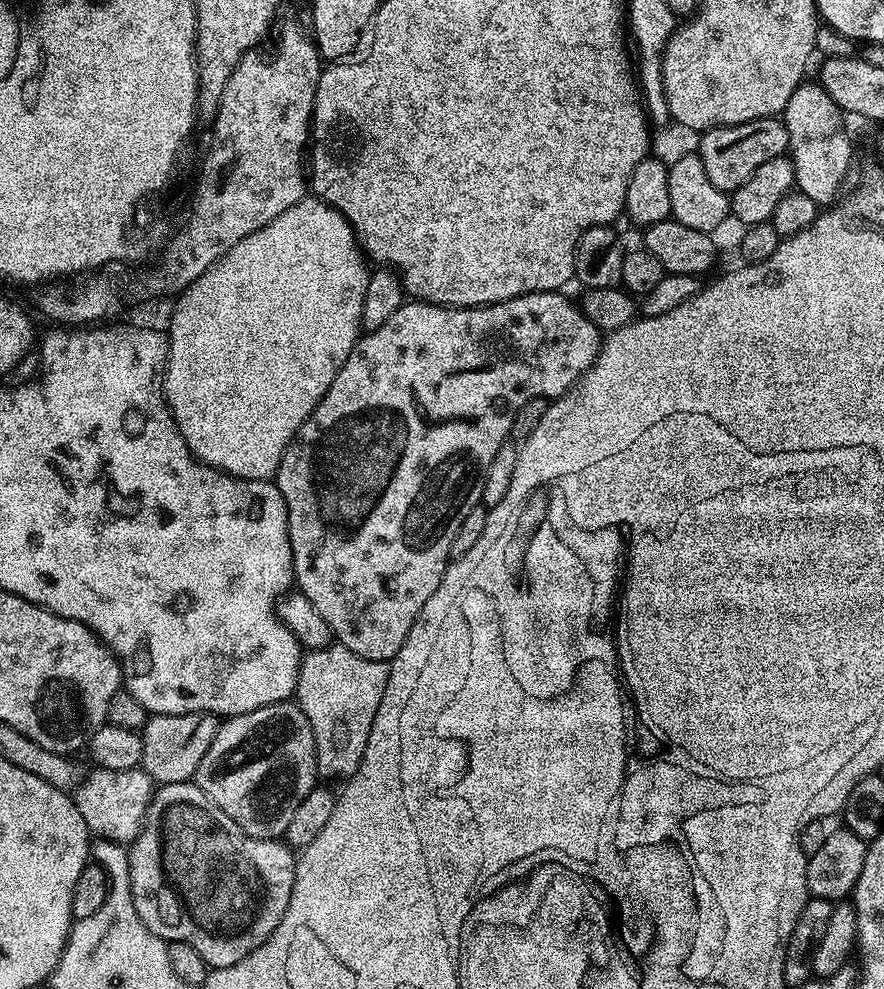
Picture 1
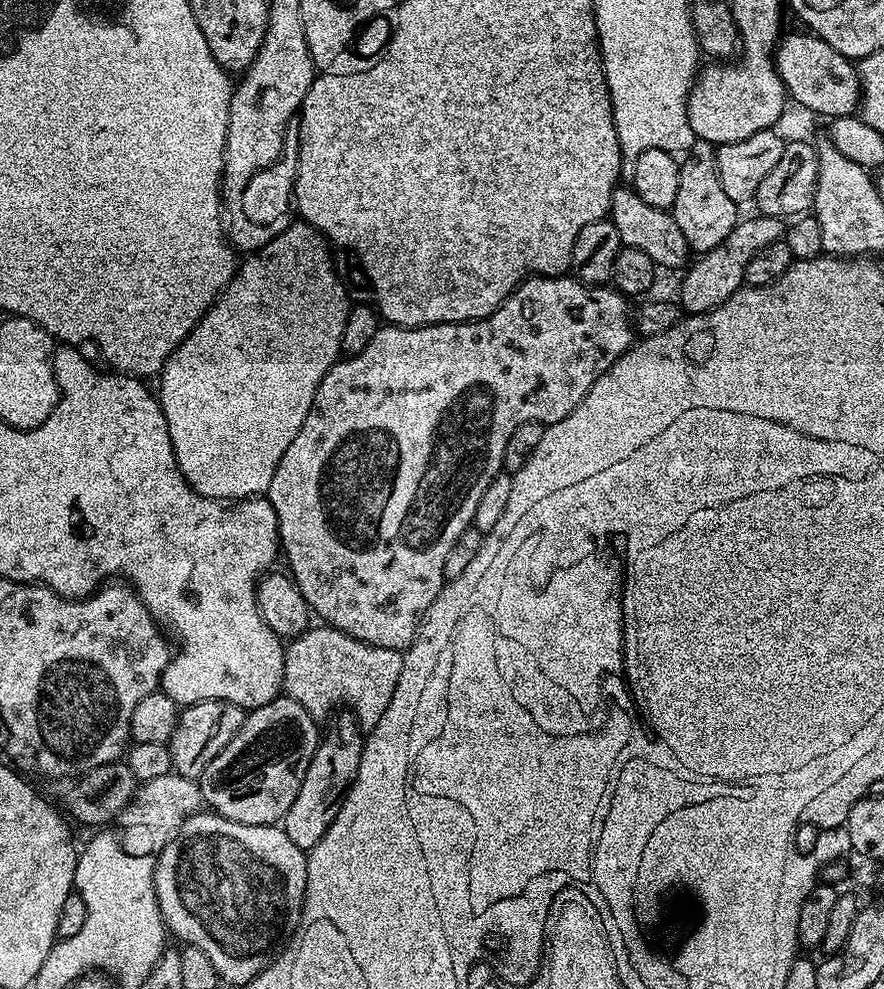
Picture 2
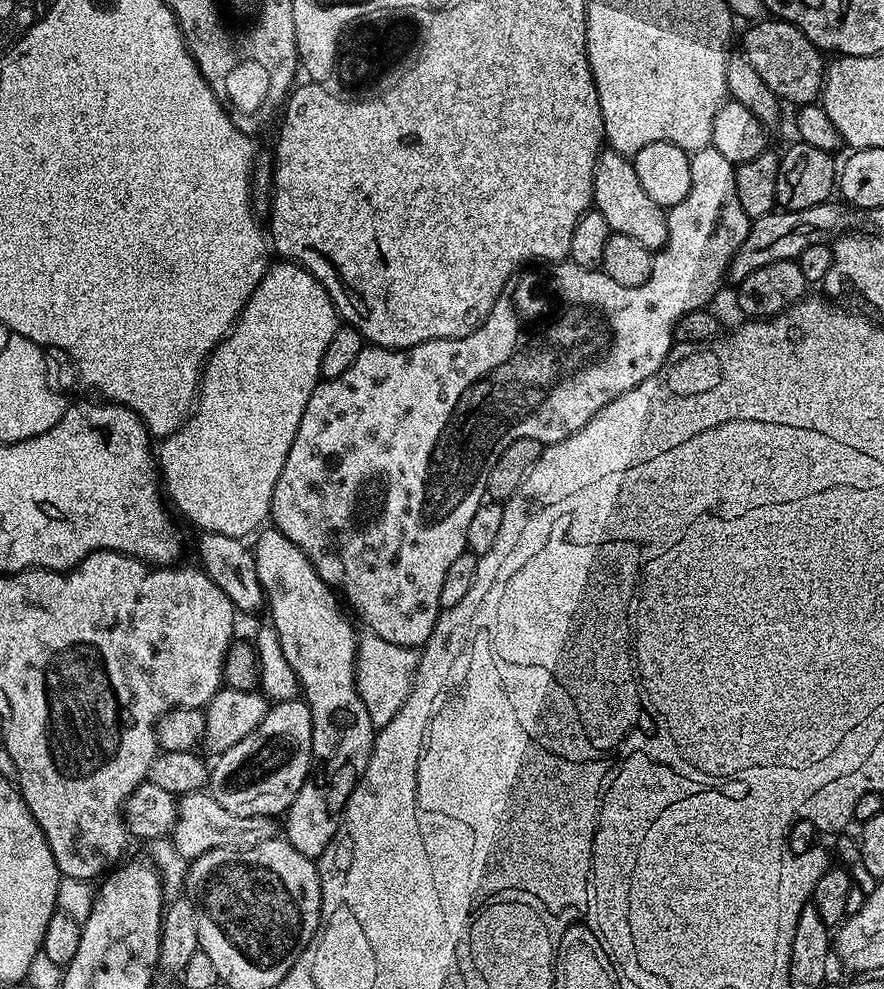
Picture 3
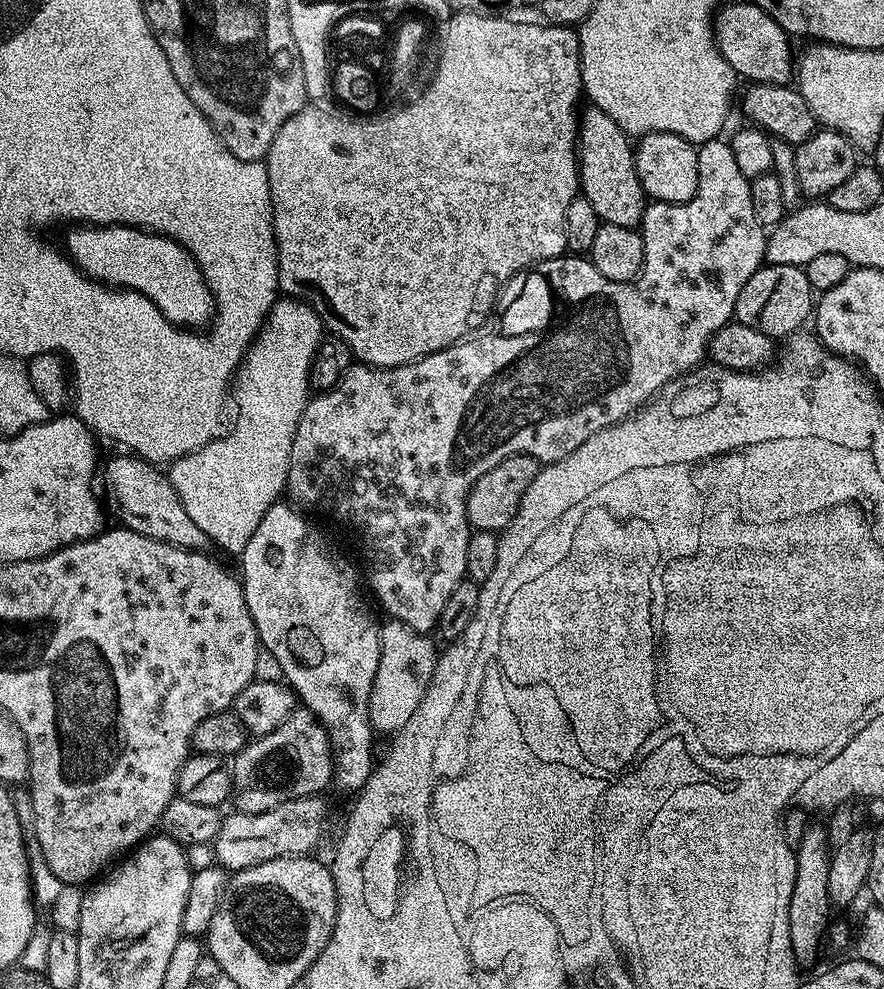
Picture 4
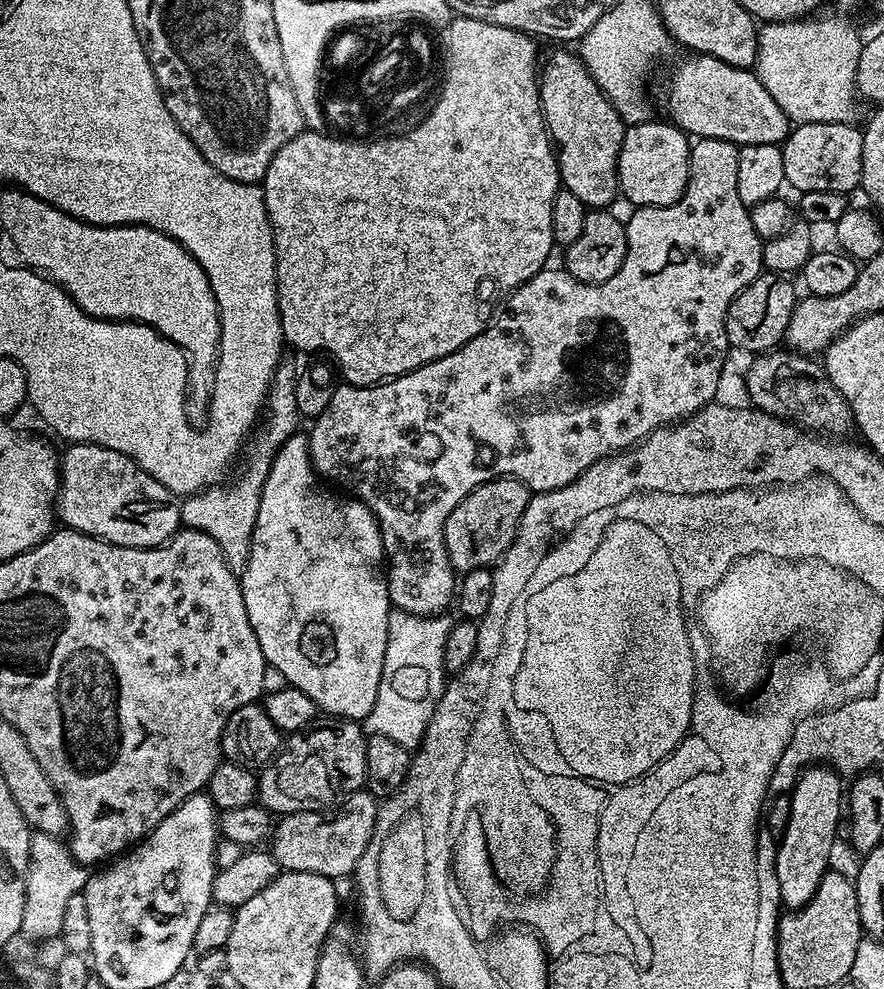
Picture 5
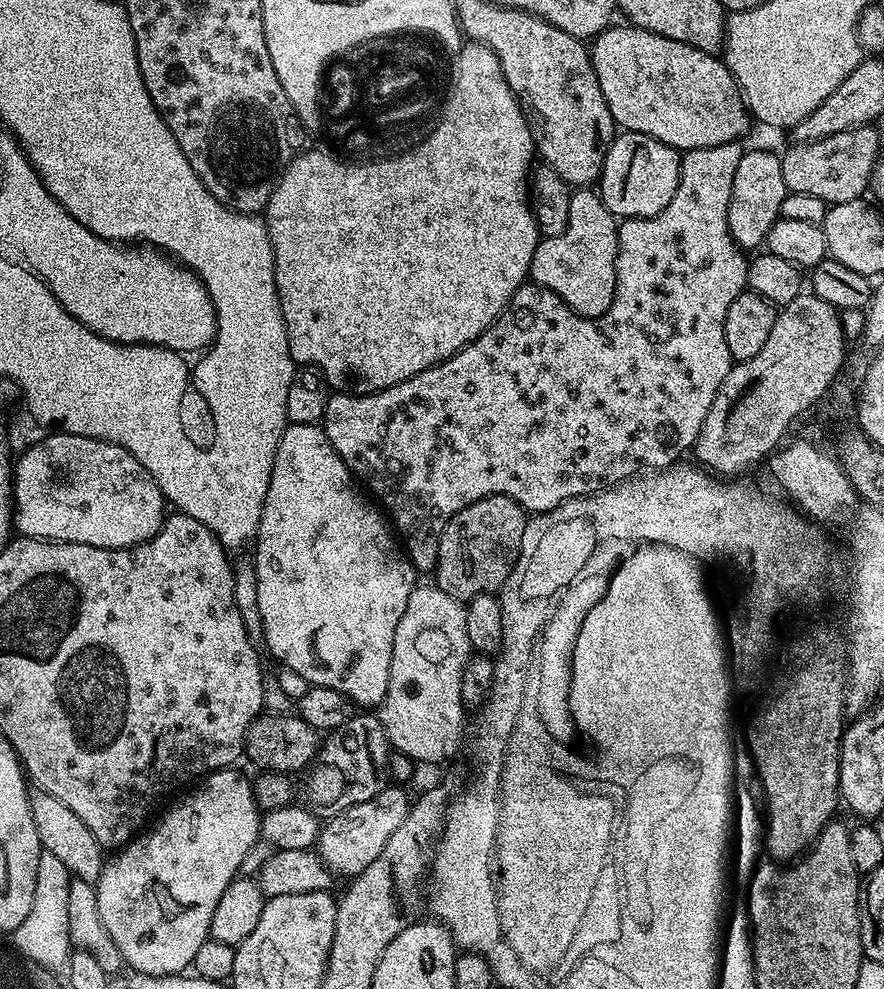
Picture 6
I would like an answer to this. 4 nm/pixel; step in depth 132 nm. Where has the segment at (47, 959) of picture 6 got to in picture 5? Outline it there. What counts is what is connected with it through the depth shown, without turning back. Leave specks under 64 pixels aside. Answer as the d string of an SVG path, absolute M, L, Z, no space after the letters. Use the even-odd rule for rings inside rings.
M33 831L30 838L30 858L28 870L24 873L24 909L22 910L22 926L20 936L28 940L52 940L59 937L64 931L64 919L66 918L66 906L70 898L83 893L90 875L89 869L73 858L67 847L60 845L61 841L45 832Z

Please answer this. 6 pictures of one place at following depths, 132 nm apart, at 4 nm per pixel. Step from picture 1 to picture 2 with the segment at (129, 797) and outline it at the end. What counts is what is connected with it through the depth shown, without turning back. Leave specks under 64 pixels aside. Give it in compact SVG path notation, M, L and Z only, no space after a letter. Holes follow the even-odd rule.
M168 772L162 778L150 778L143 781L136 789L136 796L120 812L118 817L118 835L128 854L152 856L173 843L180 827L195 812L201 811L202 797L197 781L187 780L185 776Z

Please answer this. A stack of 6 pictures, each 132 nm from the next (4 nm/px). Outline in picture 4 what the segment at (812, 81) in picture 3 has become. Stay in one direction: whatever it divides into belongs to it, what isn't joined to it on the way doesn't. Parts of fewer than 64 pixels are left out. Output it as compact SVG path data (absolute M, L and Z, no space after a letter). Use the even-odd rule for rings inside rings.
M754 2L723 5L714 17L714 27L718 50L737 77L745 76L752 84L787 85L793 79L794 52L792 56L789 33Z

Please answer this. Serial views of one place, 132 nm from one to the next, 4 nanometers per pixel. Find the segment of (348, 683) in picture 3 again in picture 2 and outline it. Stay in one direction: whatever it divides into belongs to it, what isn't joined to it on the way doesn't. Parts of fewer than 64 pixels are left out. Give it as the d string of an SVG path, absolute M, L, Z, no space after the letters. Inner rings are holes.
M337 711L327 721L326 727L323 729L320 743L316 746L314 758L310 758L310 766L306 766L306 778L302 778L298 798L290 802L290 810L282 821L283 830L290 842L305 850L311 850L326 834L326 830L330 830L340 803L347 797L348 789L355 785L358 762L364 753L366 736L351 712Z

